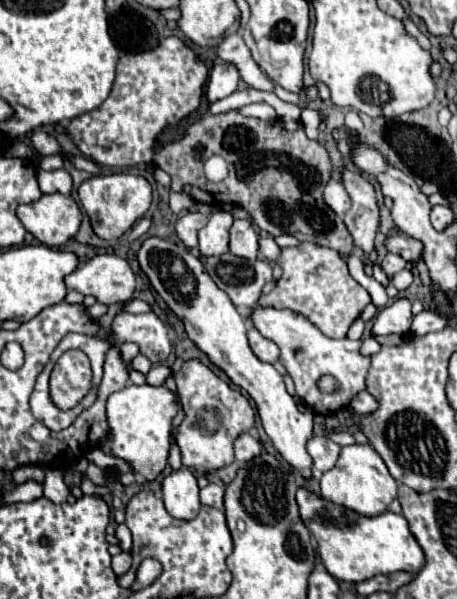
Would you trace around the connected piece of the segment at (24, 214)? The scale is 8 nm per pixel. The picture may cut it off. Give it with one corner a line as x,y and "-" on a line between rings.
44,193
38,201
22,203
16,215
26,231
48,247
64,245
76,235
82,221
82,211
76,201
62,193

